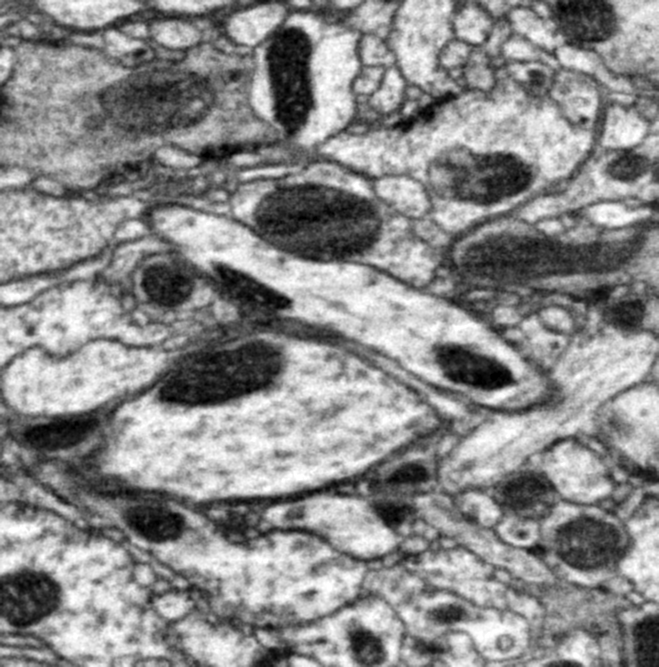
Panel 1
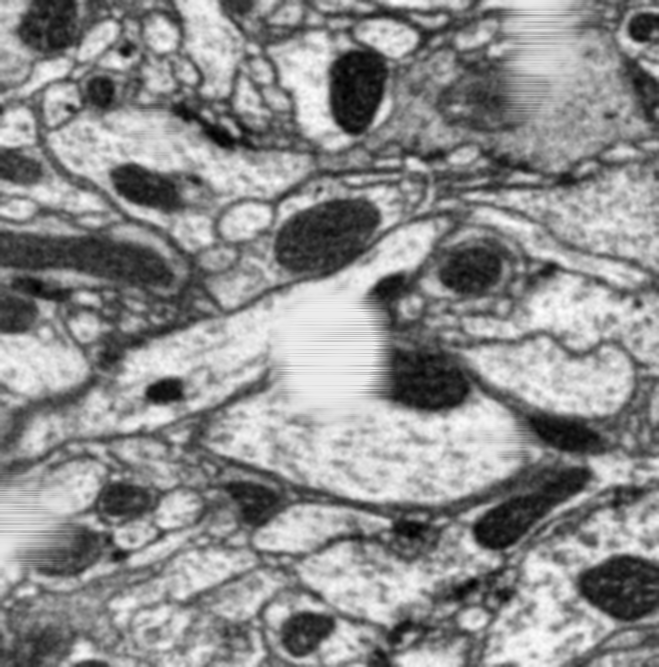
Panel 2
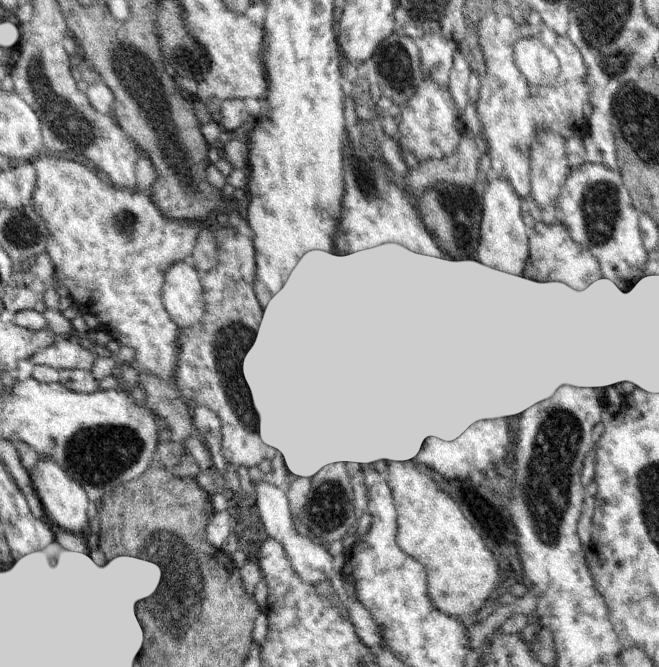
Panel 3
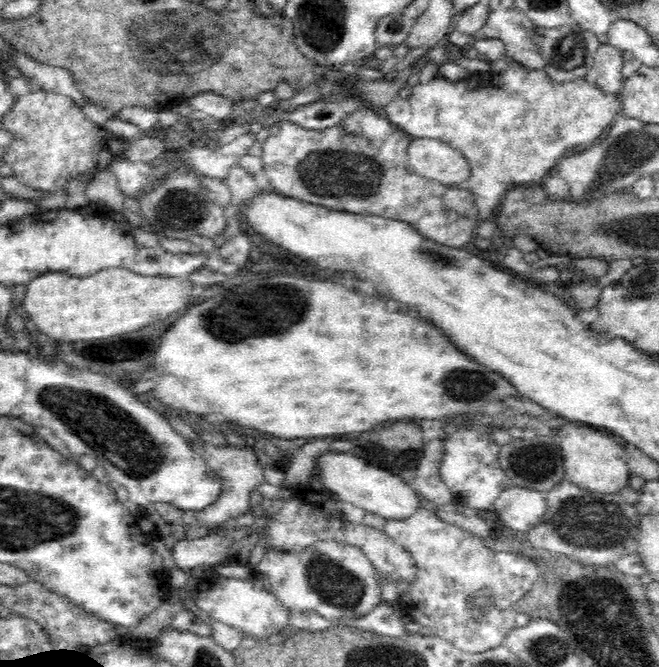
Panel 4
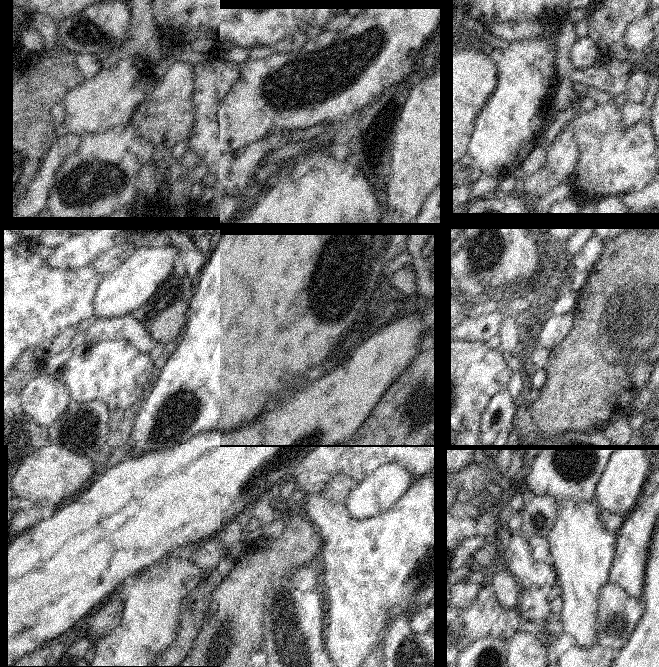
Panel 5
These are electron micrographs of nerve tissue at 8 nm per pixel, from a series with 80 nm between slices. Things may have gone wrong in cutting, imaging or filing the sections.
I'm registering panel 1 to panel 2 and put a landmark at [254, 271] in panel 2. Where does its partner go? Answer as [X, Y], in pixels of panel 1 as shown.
[400, 247]

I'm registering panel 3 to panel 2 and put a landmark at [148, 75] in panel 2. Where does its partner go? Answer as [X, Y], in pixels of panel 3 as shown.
[21, 281]

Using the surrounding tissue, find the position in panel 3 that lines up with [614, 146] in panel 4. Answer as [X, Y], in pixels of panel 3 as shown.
[77, 143]

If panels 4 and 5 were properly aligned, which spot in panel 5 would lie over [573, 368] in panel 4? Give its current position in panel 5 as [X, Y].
[150, 501]

